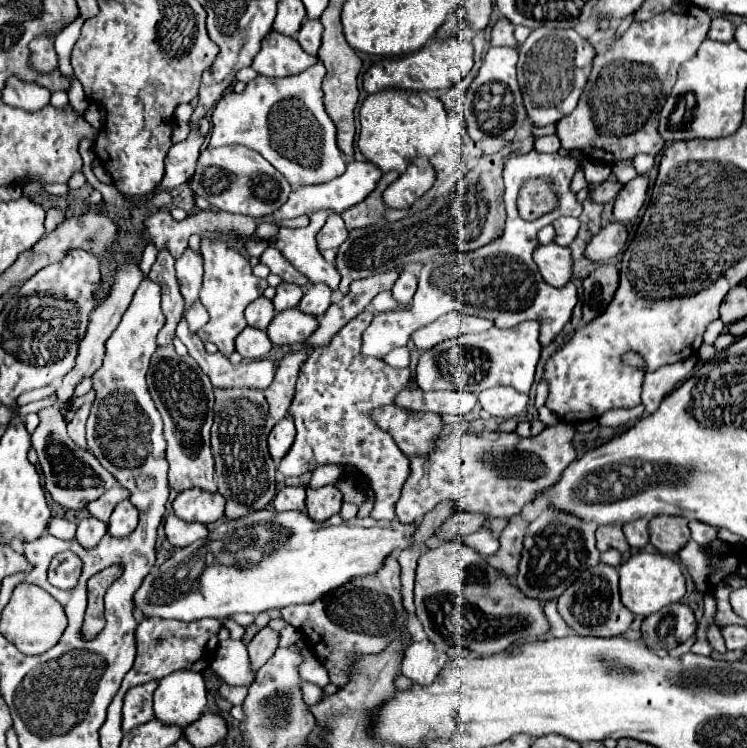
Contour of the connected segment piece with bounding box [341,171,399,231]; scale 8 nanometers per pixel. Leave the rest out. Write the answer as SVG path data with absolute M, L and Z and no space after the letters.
M397 171L383 173L383 177L379 179L377 187L371 191L371 195L363 203L357 203L355 207L351 207L351 209L347 209L347 211L341 213L341 217L343 217L343 221L345 221L345 225L347 225L349 231L375 225L375 223L379 223L383 219L383 211L387 207L385 207L381 195L387 189L387 185L393 183L397 177L399 177Z

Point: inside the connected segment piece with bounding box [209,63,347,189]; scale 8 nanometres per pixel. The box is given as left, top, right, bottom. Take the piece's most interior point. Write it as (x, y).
(283, 119)

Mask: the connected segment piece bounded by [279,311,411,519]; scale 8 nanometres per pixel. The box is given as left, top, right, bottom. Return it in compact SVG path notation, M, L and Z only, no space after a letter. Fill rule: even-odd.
M363 311L355 319L351 319L329 343L329 347L317 347L311 351L311 355L305 359L305 363L299 369L297 377L297 391L295 399L291 403L291 417L297 425L297 439L291 447L291 451L283 457L279 471L285 477L299 477L301 473L313 471L315 467L327 465L327 463L351 463L357 465L357 469L369 477L371 487L375 491L375 505L371 511L373 519L395 519L395 503L401 495L401 487L405 479L409 477L409 459L401 453L397 443L393 441L391 433L383 431L379 425L371 421L371 411L383 405L395 405L395 395L405 389L405 385L411 379L409 367L395 369L387 365L385 361L379 361L375 357L363 357L361 355L361 335L369 327L373 319L371 311Z

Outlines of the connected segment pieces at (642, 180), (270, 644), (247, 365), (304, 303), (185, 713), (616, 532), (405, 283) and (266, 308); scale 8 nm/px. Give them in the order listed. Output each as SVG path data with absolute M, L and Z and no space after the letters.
M639 175L627 185L623 185L613 207L613 217L617 221L629 223L631 219L639 215L639 209L643 207L645 197L647 197L647 185L649 185L649 179L645 175Z
M263 627L247 645L249 649L249 661L251 661L251 671L257 671L261 665L267 663L267 659L275 653L279 643L279 633L271 631L269 627Z
M181 319L181 323L177 325L177 337L189 349L189 355L209 375L211 383L217 389L227 389L227 387L265 389L273 381L273 361L263 359L263 361L243 361L239 365L233 365L227 357L219 353L209 355L203 347L203 341L189 331L185 319Z
M317 283L307 289L307 293L299 303L299 309L307 315L321 317L329 309L329 305L331 305L331 289L323 287L323 283Z
M175 671L159 681L153 701L157 721L183 729L197 721L205 709L205 679L195 671Z
M597 527L597 549L617 549L619 553L627 553L629 545L625 541L625 535L621 527Z
M403 269L403 271L399 273L395 285L393 285L393 297L395 297L399 303L409 305L411 299L413 299L413 295L415 295L415 289L417 289L417 277L415 277L415 273Z
M259 297L257 301L253 301L253 303L245 309L245 317L247 317L247 323L263 323L263 325L255 325L255 327L267 329L267 325L269 325L271 319L275 317L275 309L273 309L271 299Z

